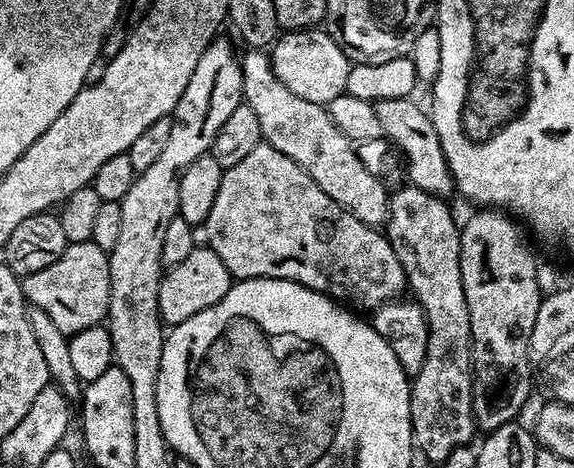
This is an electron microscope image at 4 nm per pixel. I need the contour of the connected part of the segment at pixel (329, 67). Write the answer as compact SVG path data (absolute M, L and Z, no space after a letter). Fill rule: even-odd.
M320 27L278 35L276 44L271 48L271 59L275 78L279 78L279 82L291 90L291 94L299 94L299 98L307 98L307 102L328 106L335 98L346 95L351 62L329 33Z

